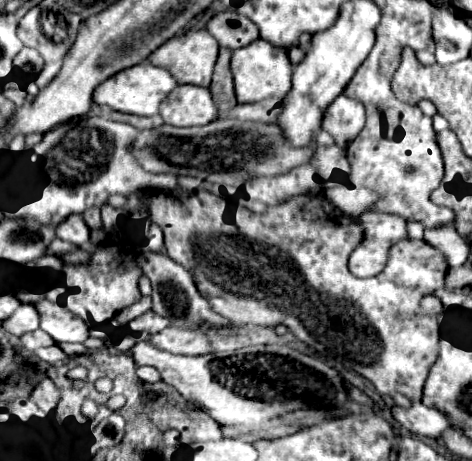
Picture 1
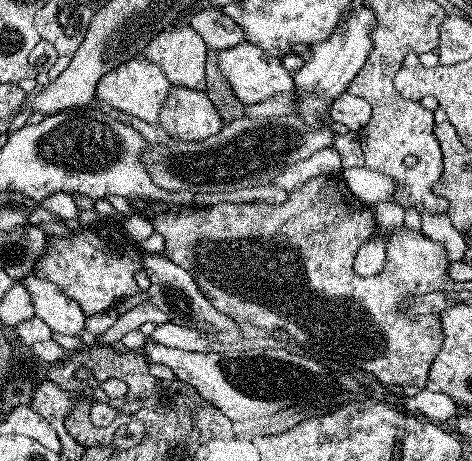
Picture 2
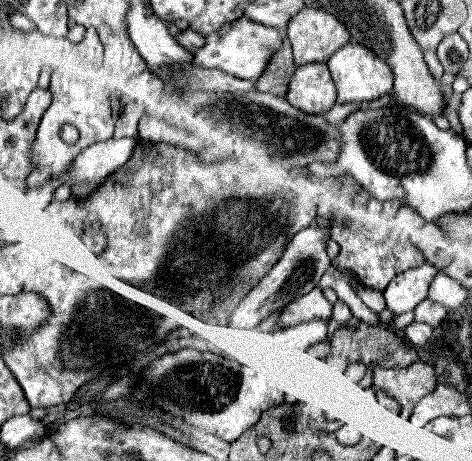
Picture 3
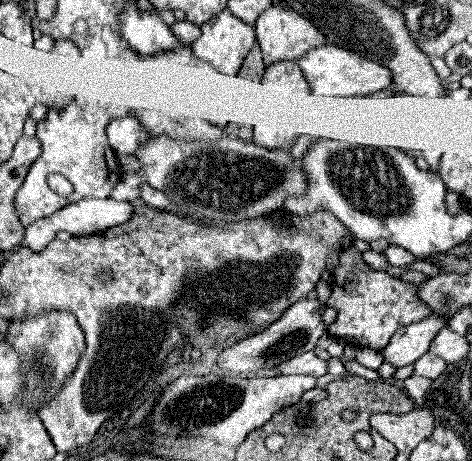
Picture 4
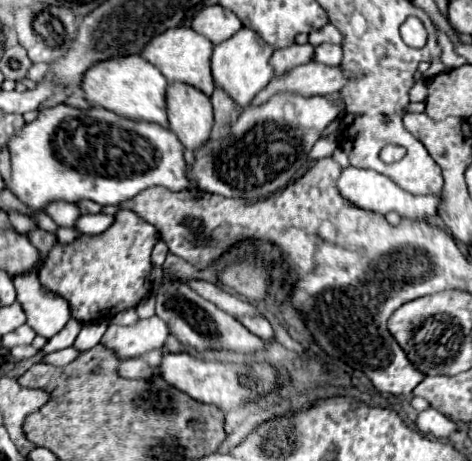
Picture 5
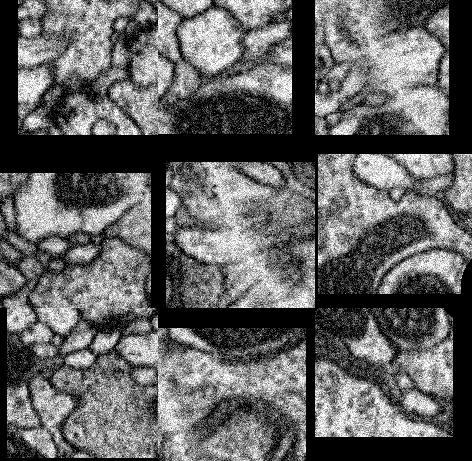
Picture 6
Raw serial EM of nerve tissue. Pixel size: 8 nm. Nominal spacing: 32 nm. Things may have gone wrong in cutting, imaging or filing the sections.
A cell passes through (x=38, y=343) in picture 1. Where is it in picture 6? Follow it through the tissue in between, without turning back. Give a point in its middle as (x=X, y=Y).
(x=37, y=333)

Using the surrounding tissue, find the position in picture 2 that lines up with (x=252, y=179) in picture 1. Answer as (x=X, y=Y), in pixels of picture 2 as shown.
(x=278, y=170)

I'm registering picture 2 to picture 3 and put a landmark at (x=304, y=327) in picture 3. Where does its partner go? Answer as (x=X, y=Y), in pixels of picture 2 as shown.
(x=175, y=352)

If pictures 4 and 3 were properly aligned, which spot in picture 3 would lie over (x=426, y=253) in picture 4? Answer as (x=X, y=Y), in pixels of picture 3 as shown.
(x=438, y=216)

